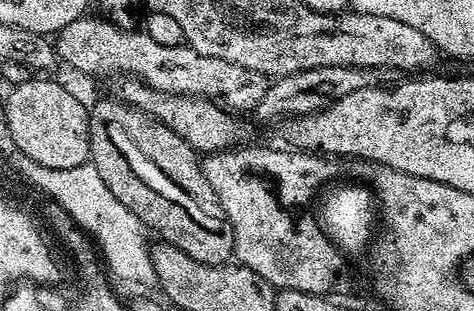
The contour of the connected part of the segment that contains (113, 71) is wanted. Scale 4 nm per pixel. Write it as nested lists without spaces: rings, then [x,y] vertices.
[[[81,16],[76,22],[64,26],[56,36],[56,52],[61,61],[76,70],[82,70],[88,76],[118,78],[125,74],[127,77],[137,77],[158,91],[171,92],[173,95],[203,96],[218,102],[222,78],[238,78],[238,72],[244,72],[244,66],[225,62],[221,58],[210,58],[186,44],[163,46],[148,38],[145,30],[134,32],[133,27],[122,28],[108,19],[95,16]]]

